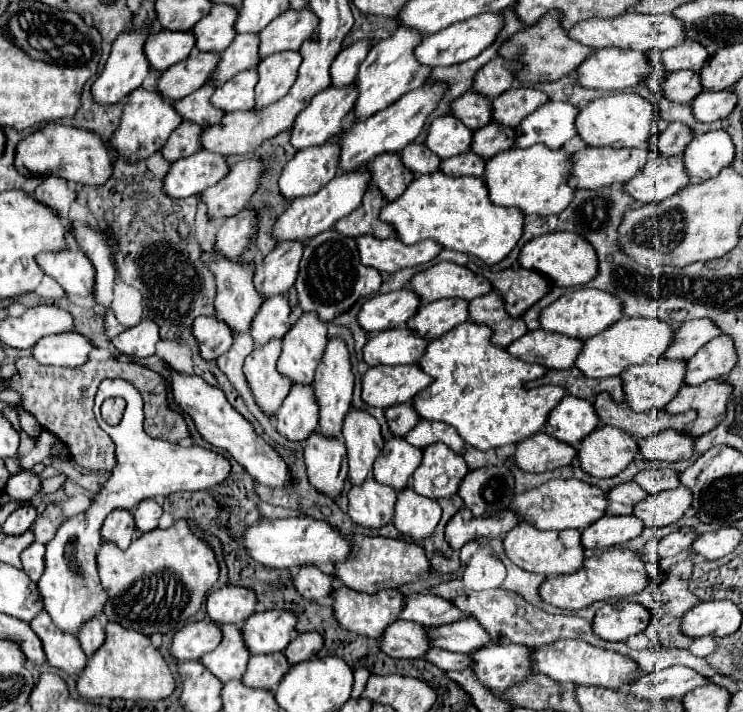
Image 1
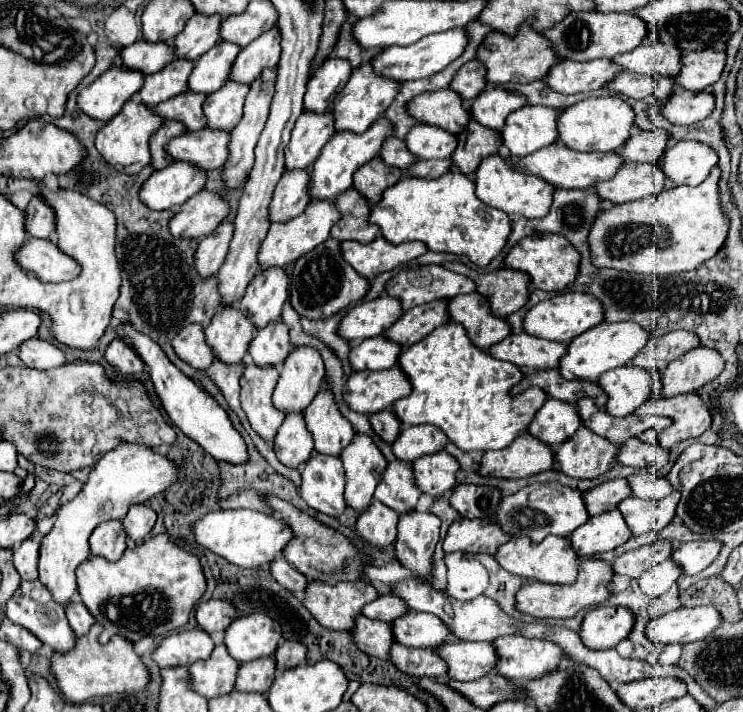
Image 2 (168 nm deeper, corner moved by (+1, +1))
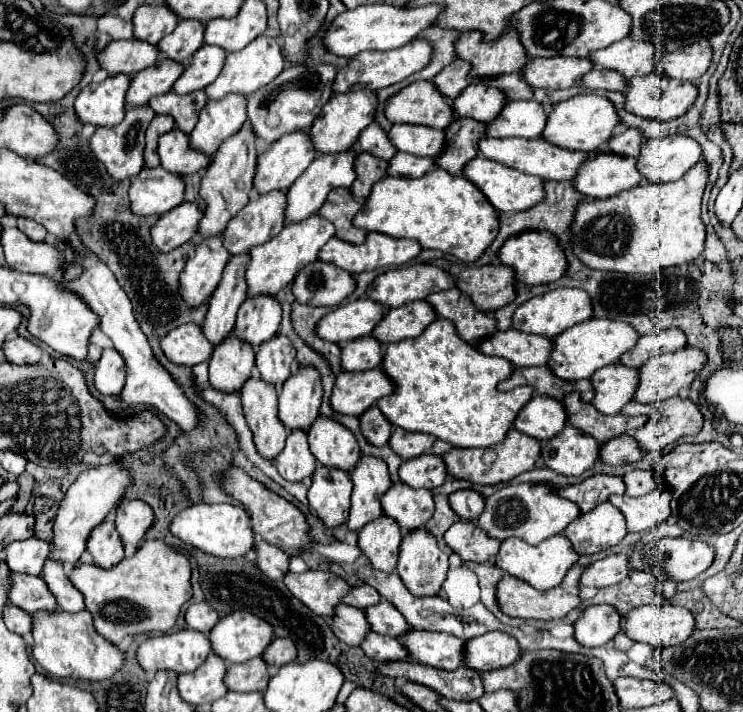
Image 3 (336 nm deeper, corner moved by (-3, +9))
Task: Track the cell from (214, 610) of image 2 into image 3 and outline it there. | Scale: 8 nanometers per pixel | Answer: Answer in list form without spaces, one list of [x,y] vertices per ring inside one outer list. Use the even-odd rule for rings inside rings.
[[[207,602],[193,604],[185,612],[185,626],[203,634],[209,634],[213,624],[217,624],[217,620],[219,620],[219,614]]]

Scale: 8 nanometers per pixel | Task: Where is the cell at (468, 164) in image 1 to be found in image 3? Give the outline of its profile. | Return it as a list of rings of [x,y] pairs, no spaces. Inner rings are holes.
[[[397,152],[389,160],[387,174],[389,176],[421,178],[429,168],[433,168],[433,158],[419,158],[419,156],[407,156],[405,152]]]

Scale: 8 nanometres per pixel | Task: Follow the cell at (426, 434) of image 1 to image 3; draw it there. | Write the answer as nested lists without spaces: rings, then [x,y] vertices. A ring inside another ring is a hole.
[[[395,428],[389,438],[391,450],[403,460],[411,460],[421,454],[427,454],[433,442],[435,442],[433,436],[409,436],[409,432],[401,432],[401,428]]]

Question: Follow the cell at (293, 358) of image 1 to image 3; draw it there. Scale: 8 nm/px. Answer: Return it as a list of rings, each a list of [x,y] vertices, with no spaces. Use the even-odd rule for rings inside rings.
[[[311,366],[297,370],[279,392],[279,420],[289,430],[309,430],[319,416],[321,378]]]

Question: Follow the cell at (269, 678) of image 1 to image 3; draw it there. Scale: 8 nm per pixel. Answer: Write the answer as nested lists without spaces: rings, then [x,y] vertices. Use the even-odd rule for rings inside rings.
[[[253,658],[241,664],[229,664],[225,672],[225,686],[231,692],[263,692],[269,678],[267,664],[261,658]]]

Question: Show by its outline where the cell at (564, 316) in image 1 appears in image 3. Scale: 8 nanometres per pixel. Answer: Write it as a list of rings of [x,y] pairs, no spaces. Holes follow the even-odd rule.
[[[557,288],[557,290],[549,290],[541,296],[535,296],[535,298],[523,302],[513,314],[513,328],[519,332],[555,338],[563,330],[567,330],[583,320],[589,320],[591,312],[593,312],[593,308],[591,308],[589,294],[581,292],[579,288]]]

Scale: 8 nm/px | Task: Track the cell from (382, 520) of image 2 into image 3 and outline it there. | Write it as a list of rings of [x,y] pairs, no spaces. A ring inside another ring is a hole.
[[[381,516],[381,520],[367,524],[359,532],[359,548],[369,558],[375,570],[393,574],[397,568],[401,538],[403,534],[397,528],[397,524],[393,524],[389,516]]]

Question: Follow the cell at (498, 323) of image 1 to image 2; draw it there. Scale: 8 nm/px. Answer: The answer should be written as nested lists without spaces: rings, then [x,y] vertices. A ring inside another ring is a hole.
[[[477,292],[449,300],[449,314],[453,322],[461,322],[467,328],[473,344],[483,350],[511,334],[509,322],[493,316],[493,312],[489,312],[489,300]]]

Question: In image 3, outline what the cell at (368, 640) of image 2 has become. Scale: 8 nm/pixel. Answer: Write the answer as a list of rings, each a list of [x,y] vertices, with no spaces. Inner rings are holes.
[[[337,604],[333,612],[331,630],[341,642],[349,646],[359,646],[365,634],[369,632],[369,624],[363,616],[363,610],[349,608],[347,604]]]

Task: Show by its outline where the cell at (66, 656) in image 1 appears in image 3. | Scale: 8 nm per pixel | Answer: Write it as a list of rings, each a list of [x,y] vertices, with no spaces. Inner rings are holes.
[[[11,572],[11,588],[9,588],[9,602],[19,606],[21,610],[35,614],[37,610],[57,610],[57,602],[53,600],[53,594],[49,588],[45,588],[45,582],[41,576],[31,574],[17,574]]]

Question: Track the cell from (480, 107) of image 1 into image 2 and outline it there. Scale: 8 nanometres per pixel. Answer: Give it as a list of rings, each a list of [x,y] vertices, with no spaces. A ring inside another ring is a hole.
[[[451,88],[441,92],[425,92],[413,98],[407,110],[419,122],[439,126],[451,134],[463,132],[471,122],[471,114],[465,108],[463,98]]]

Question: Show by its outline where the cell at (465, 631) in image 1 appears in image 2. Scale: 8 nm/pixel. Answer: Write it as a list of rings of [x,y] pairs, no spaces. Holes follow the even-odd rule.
[[[409,612],[401,616],[401,620],[395,620],[393,628],[393,632],[397,632],[397,642],[411,648],[439,648],[453,636],[445,622],[425,612]],[[421,642],[431,642],[431,646]]]

